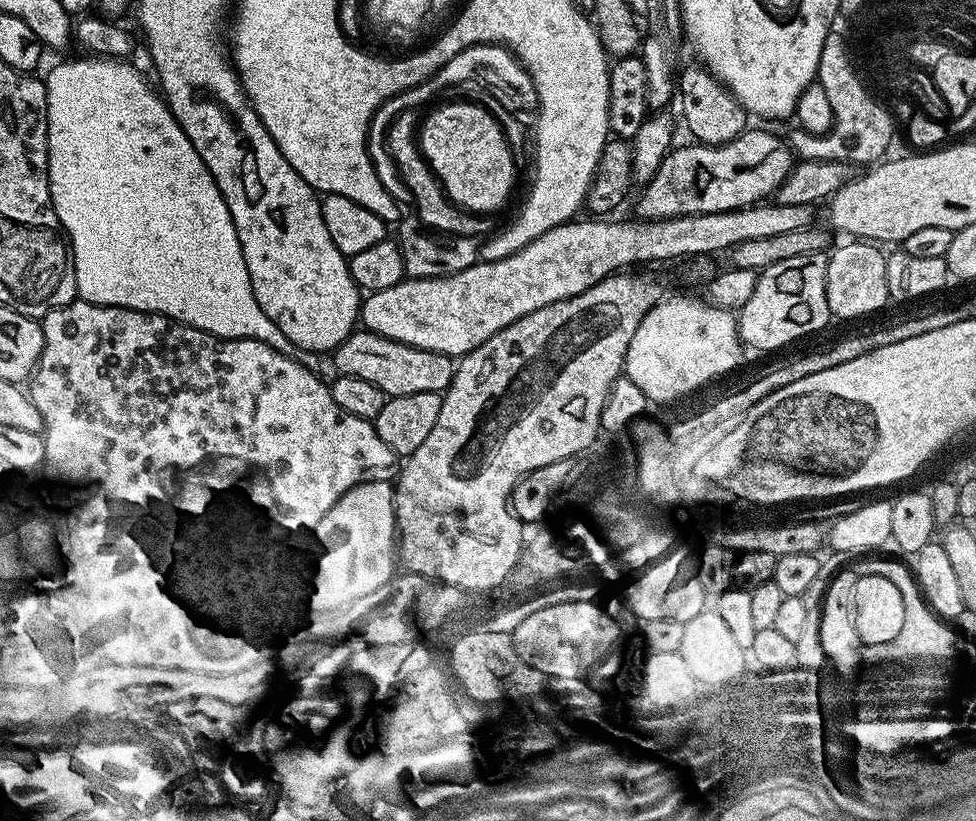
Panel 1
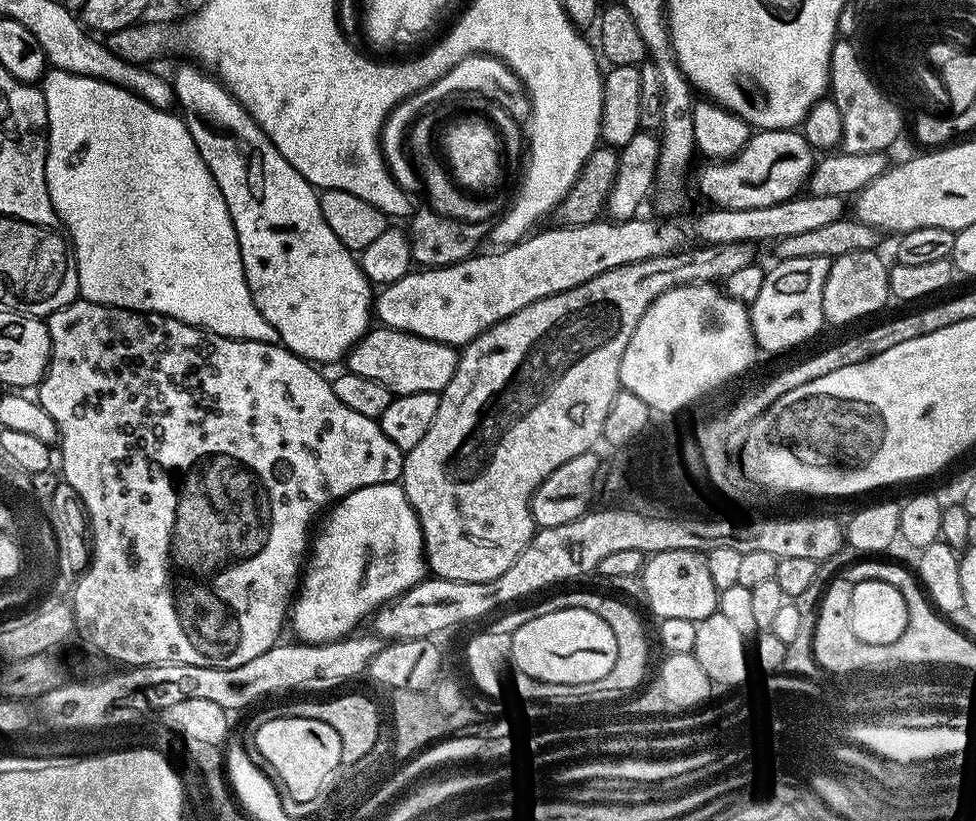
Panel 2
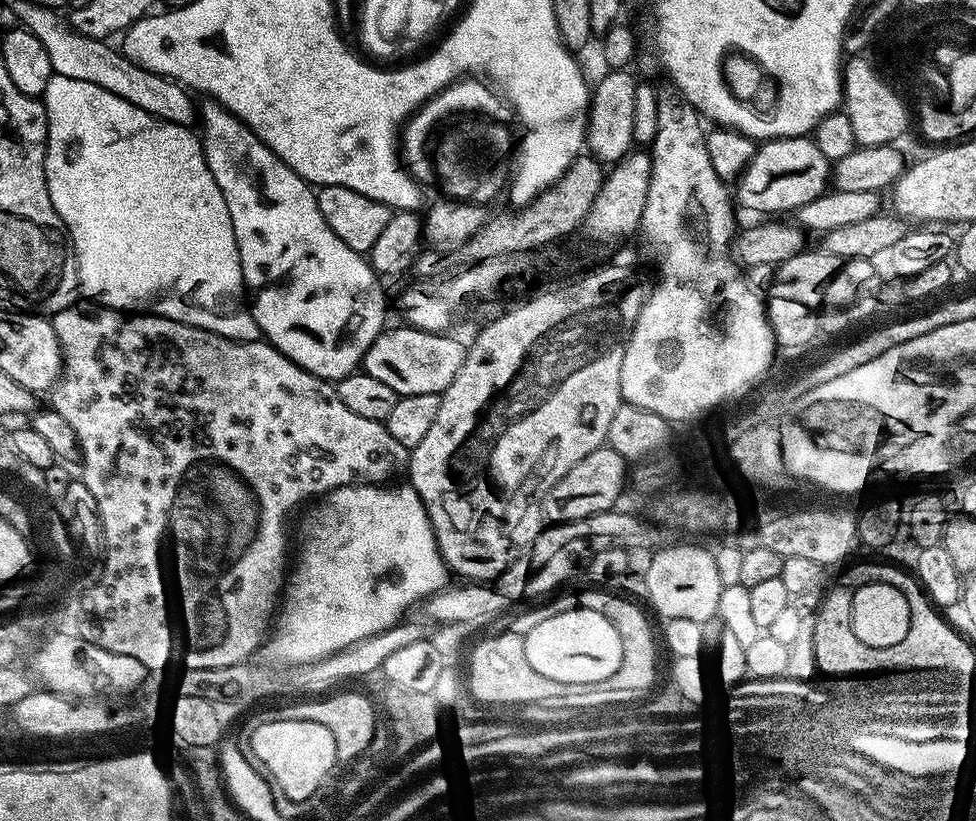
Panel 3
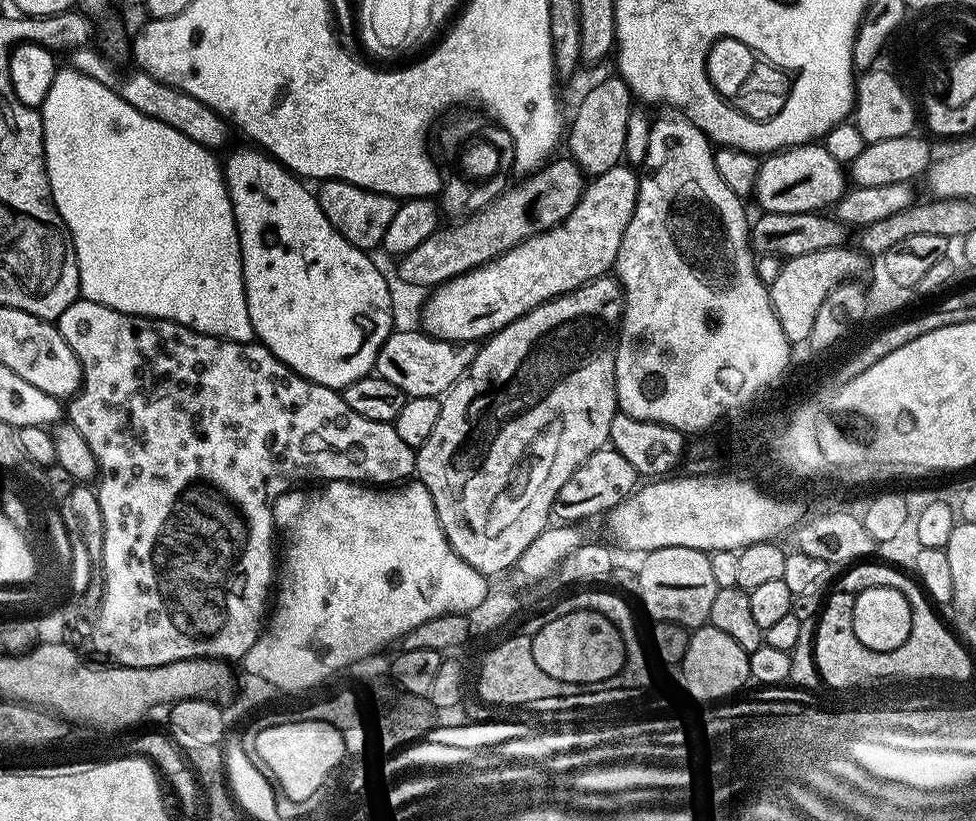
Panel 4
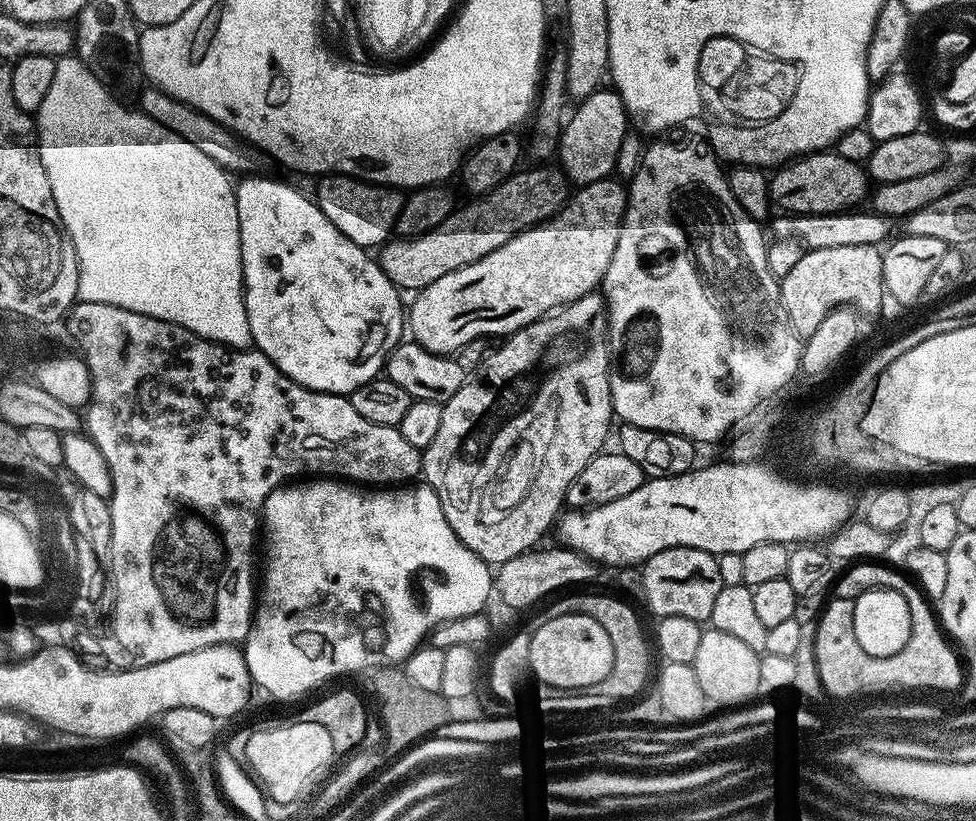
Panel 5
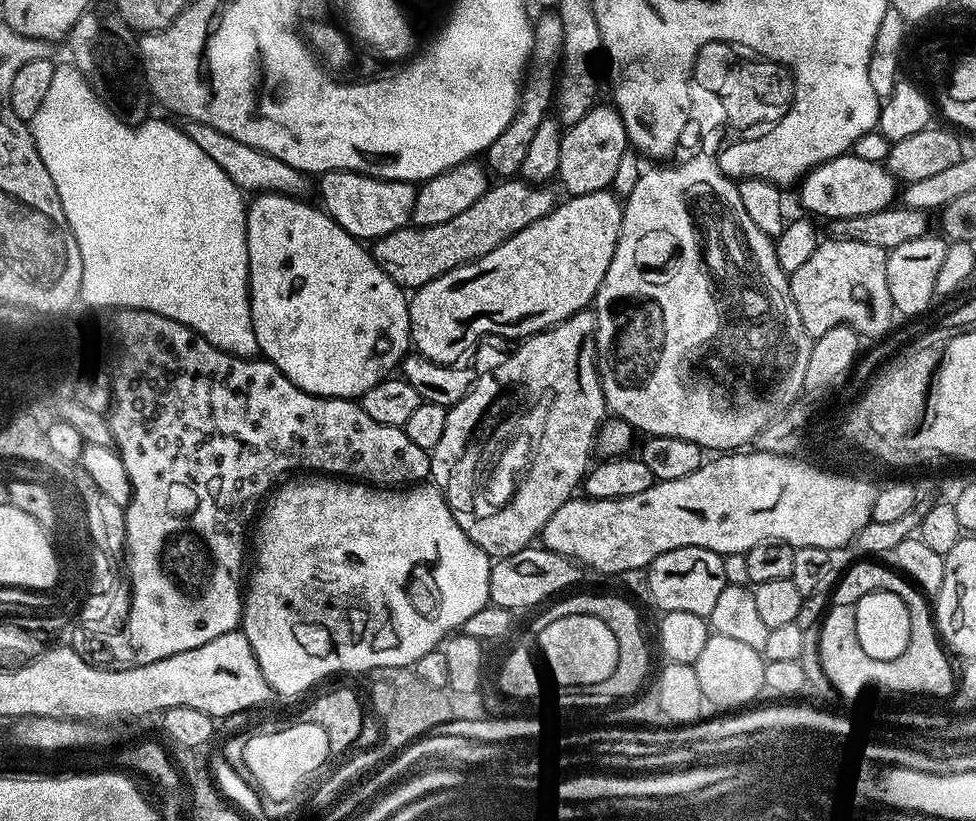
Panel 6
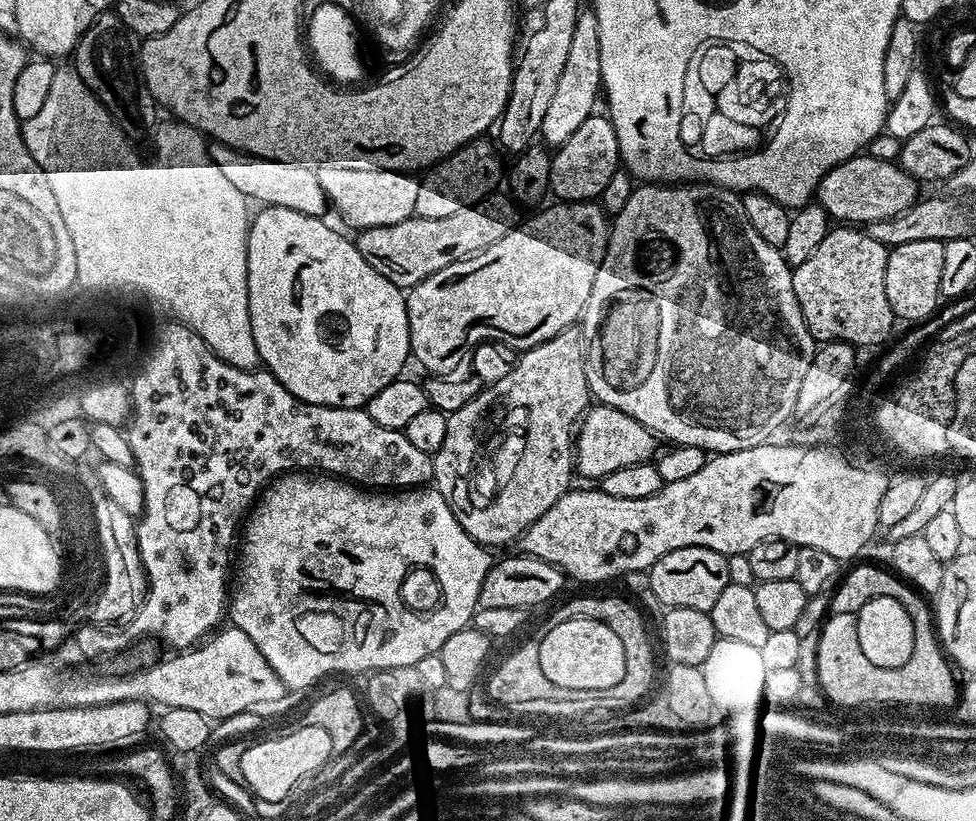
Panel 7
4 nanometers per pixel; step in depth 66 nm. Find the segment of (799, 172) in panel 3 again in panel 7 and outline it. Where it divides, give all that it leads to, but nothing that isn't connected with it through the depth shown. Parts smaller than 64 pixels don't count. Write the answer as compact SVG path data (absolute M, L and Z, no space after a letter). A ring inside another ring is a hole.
M861 154L841 160L838 166L827 169L818 189L818 202L833 221L848 226L867 226L894 218L906 211L918 199L918 182L896 162L882 162Z

